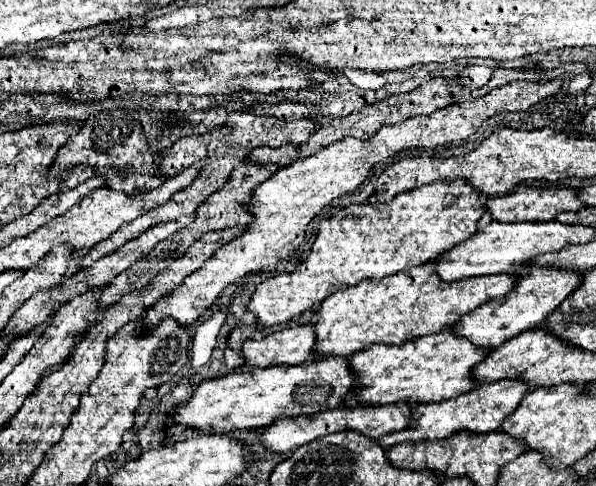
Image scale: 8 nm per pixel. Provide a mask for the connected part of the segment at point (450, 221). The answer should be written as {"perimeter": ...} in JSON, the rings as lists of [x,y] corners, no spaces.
{"perimeter":[[[438,181],[430,183],[412,191],[398,193],[390,203],[350,203],[348,207],[340,209],[336,215],[322,219],[318,223],[318,235],[310,249],[306,261],[302,261],[292,273],[288,275],[274,275],[256,287],[256,293],[250,299],[248,311],[258,317],[256,327],[274,327],[286,323],[302,315],[312,305],[318,305],[328,295],[358,285],[364,279],[382,279],[400,271],[406,271],[414,265],[428,263],[430,259],[442,255],[444,251],[452,249],[456,243],[468,239],[476,233],[476,223],[482,217],[482,203],[480,193],[470,187],[470,183],[458,181]]]}

